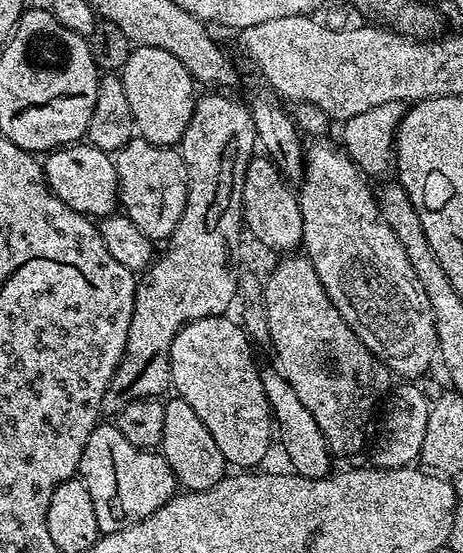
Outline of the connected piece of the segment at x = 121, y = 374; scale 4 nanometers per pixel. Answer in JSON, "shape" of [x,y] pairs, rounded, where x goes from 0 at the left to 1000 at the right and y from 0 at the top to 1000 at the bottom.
{"shape":[[[443,166],[443,172],[428,175],[417,188],[417,208],[413,210],[413,217],[404,224],[404,239],[395,239],[395,246],[391,248],[387,259],[387,269],[391,280],[395,282],[395,289],[400,291],[400,302],[404,304],[404,318],[408,320],[408,338],[404,340],[404,362],[400,363],[400,374],[395,376],[395,391],[387,391],[387,405],[378,405],[378,412],[374,414],[374,423],[369,429],[354,439],[356,445],[356,459],[341,458],[337,465],[333,465],[330,472],[322,476],[320,488],[311,490],[302,497],[296,526],[292,528],[292,557],[283,564],[283,593],[274,593],[274,622],[270,624],[270,644],[261,649],[261,656],[253,662],[253,671],[248,673],[248,680],[235,691],[235,700],[231,702],[231,709],[227,711],[227,723],[222,729],[225,740],[238,745],[251,745],[263,741],[268,734],[276,734],[281,727],[298,727],[305,720],[337,720],[341,716],[354,714],[354,705],[361,707],[369,698],[369,685],[365,682],[365,631],[369,629],[369,622],[374,620],[374,611],[387,599],[397,593],[397,590],[408,582],[419,582],[421,579],[438,579],[441,575],[473,575],[479,573],[488,566],[486,561],[497,552],[499,555],[505,552],[508,535],[510,535],[510,477],[505,474],[505,459],[508,441],[516,441],[516,423],[525,416],[525,389],[521,385],[521,371],[525,369],[525,325],[529,324],[529,313],[533,311],[533,297],[551,284],[551,273],[557,269],[559,259],[555,255],[555,233],[551,231],[551,224],[546,222],[546,212],[542,210],[542,203],[538,201],[536,190],[527,183],[510,184],[503,177],[484,177],[484,168],[477,166]]]}

